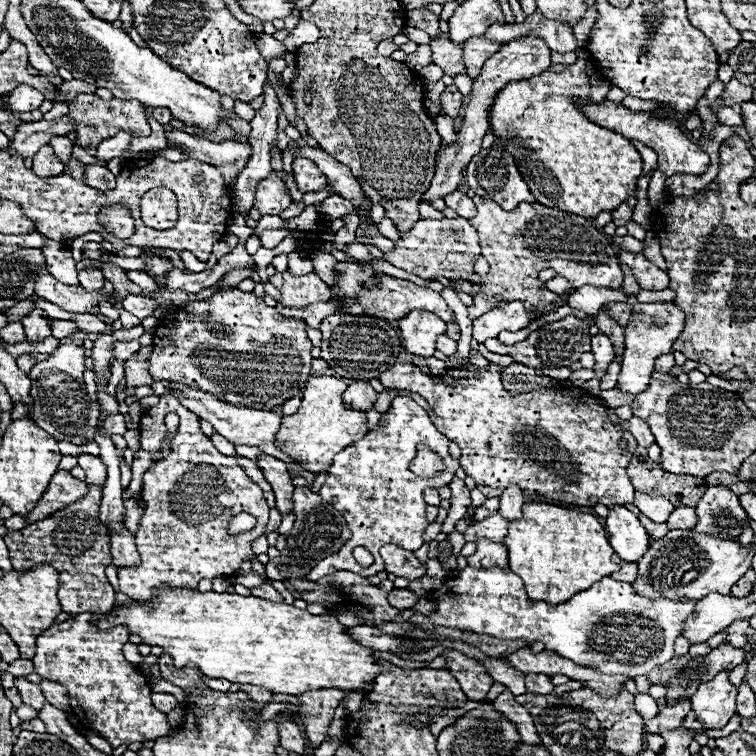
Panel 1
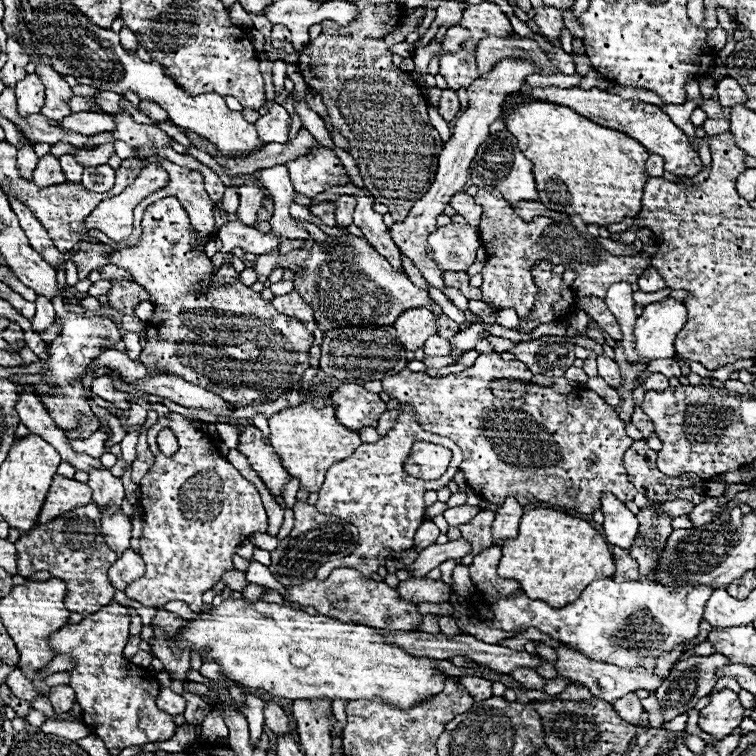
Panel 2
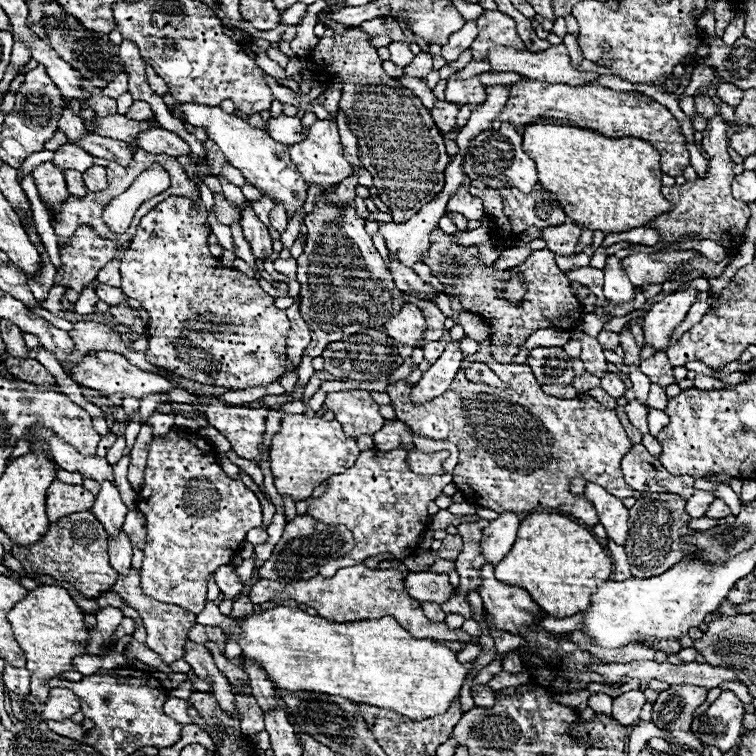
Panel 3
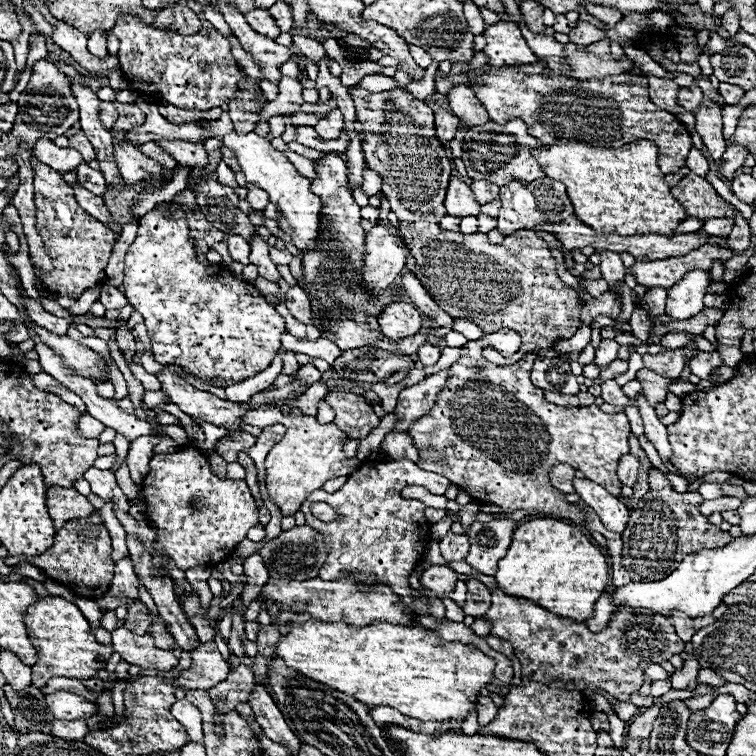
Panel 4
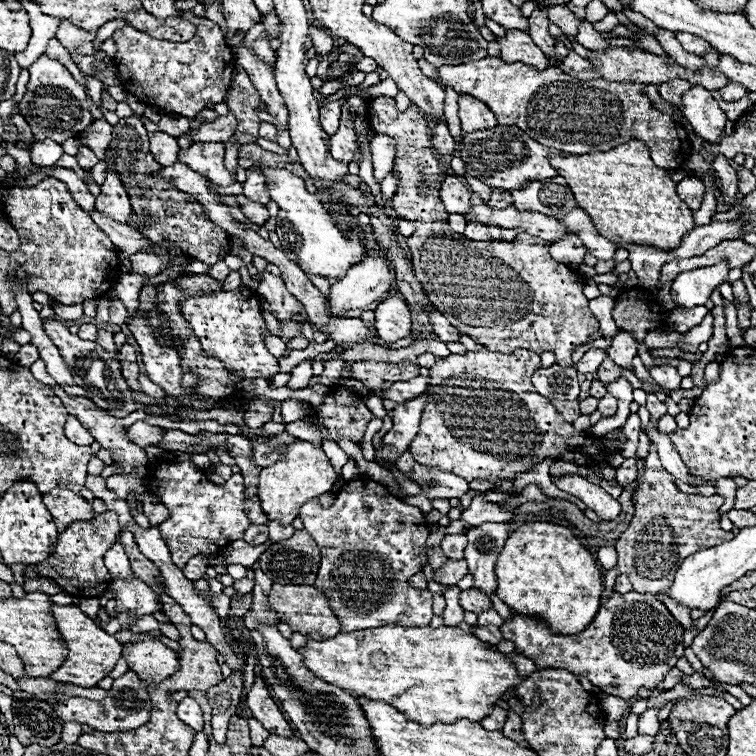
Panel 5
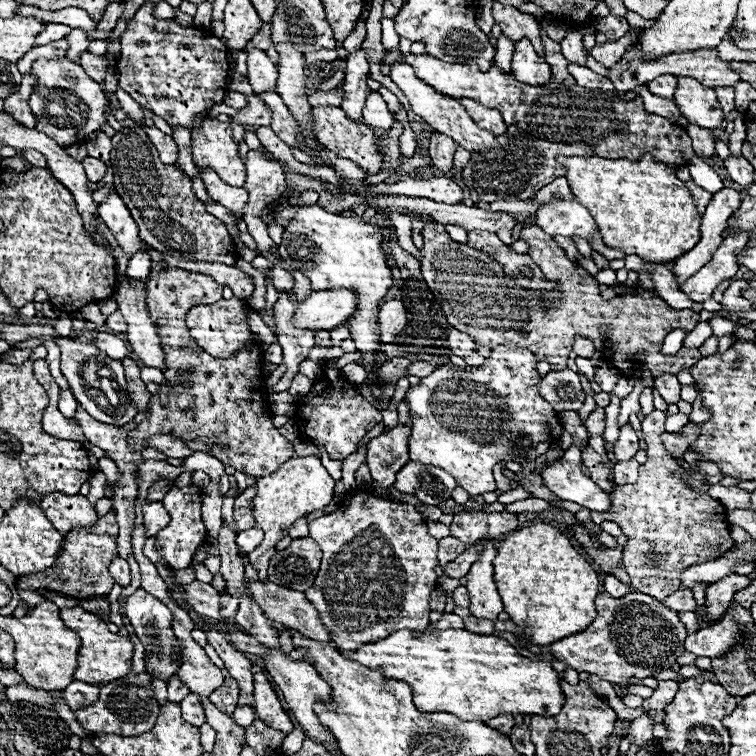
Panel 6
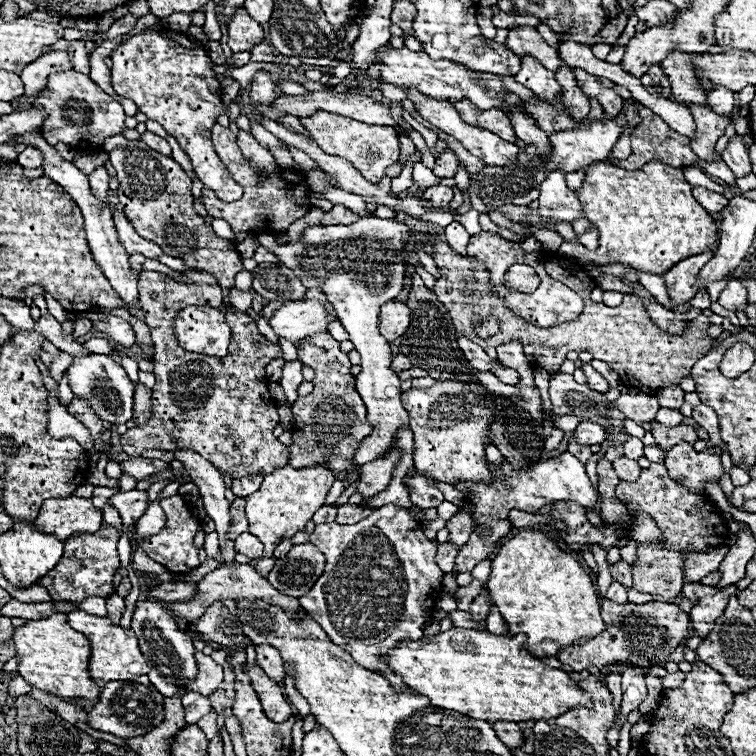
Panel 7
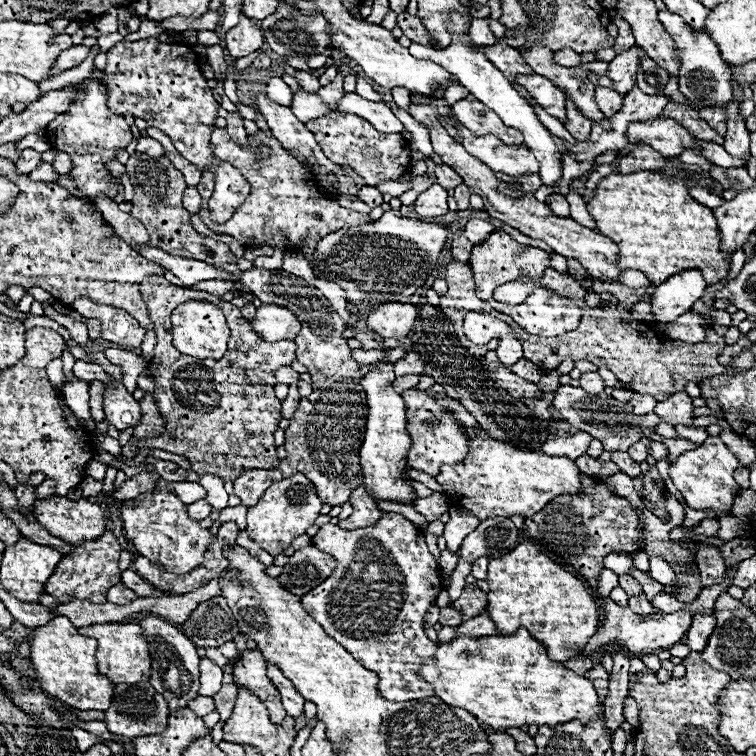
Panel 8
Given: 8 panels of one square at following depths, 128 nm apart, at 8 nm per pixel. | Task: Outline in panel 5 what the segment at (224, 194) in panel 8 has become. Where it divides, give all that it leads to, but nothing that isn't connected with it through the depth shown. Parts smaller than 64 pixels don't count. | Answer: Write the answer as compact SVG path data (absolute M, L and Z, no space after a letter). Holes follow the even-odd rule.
M132 26L116 30L112 38L118 46L114 58L122 86L146 106L162 114L194 118L206 104L224 100L232 80L234 54L218 26L196 26L196 34L188 42L156 40ZM238 194L238 196L236 196L236 202L238 202L238 206L240 206L242 214L244 214L246 218L250 218L250 222L254 222L254 224L258 224L258 226L264 226L264 224L266 224L266 220L270 218L270 214L268 214L266 206L256 204L256 202L248 200L248 198L246 198L246 196L242 196L242 194Z

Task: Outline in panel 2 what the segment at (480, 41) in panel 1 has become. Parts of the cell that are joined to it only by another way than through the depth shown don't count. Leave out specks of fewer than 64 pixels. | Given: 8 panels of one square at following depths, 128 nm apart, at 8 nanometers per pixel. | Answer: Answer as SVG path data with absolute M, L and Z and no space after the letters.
M488 36L484 38L476 48L476 62L480 74L490 72L498 60L512 58L512 60L530 60L538 66L542 76L560 74L560 70L554 66L552 58L538 46L536 40L530 38L496 38Z

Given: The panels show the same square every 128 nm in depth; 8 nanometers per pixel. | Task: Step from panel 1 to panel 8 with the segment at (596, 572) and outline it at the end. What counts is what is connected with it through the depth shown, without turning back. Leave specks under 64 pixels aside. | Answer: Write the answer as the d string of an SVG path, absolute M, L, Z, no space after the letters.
M520 544L508 556L500 556L490 560L488 578L488 616L496 624L500 634L514 634L518 628L526 628L536 640L540 640L548 648L548 658L566 662L580 654L588 640L594 636L598 628L598 608L594 598L588 594L588 588L574 574L562 570L548 556L544 556L534 544Z

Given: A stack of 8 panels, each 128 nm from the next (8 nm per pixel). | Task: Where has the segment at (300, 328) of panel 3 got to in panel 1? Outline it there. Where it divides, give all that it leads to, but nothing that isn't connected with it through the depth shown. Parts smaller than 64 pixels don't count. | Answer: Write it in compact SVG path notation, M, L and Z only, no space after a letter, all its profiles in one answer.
M284 272L284 284L276 302L282 308L306 308L314 302L330 300L330 296L330 288L316 274L290 276L290 272Z

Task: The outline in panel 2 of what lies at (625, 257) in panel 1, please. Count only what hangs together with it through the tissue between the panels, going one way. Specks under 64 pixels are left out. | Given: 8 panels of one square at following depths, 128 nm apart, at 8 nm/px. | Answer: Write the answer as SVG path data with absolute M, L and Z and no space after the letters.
M650 268L650 270L638 280L638 286L640 286L642 292L658 292L658 290L662 290L666 284L664 284L664 280L660 278L660 274L658 274L654 268Z

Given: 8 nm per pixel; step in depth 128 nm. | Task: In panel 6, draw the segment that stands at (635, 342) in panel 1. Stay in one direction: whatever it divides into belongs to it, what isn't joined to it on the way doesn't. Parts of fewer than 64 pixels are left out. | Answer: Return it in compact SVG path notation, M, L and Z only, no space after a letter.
M742 230L730 232L716 250L714 258L704 268L700 268L700 272L690 276L680 286L680 290L692 302L704 302L706 298L710 298L710 294L718 284L722 284L724 280L732 278L738 272L738 254L748 244L750 236L752 232L742 232Z

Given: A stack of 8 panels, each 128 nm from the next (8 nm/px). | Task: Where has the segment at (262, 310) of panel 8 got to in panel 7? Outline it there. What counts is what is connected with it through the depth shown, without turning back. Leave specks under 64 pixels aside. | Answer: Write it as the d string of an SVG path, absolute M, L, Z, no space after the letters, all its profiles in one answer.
M318 300L286 302L274 312L270 326L276 336L296 342L304 336L310 336L312 332L328 330L332 320L334 316Z

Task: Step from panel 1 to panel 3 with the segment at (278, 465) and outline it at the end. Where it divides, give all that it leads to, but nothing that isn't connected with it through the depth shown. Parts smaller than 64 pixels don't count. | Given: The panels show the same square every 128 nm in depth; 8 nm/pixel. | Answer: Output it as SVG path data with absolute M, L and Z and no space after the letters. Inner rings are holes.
M200 396L198 404L200 406L196 406L196 410L202 412L210 420L210 424L228 438L228 442L232 444L232 450L238 456L254 460L254 462L262 460L260 442L262 442L262 434L264 434L264 418L272 406L262 404L262 402L252 402L250 408L248 406L232 406L228 402L218 400L218 398L206 398L206 396ZM258 408L262 408L262 410L258 410Z

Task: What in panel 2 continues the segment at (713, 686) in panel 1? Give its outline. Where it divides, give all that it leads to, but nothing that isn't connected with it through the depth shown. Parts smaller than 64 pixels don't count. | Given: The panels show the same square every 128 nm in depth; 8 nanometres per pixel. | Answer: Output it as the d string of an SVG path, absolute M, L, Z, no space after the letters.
M720 690L712 694L712 700L706 708L700 710L698 726L712 734L716 740L722 740L740 726L744 718L744 708L738 700L738 694L732 690Z

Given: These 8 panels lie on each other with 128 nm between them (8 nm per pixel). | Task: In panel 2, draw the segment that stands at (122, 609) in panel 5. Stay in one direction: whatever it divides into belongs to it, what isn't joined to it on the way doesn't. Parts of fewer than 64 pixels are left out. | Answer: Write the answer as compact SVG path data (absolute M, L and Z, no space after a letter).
M118 510L116 514L102 514L102 534L106 544L120 556L130 548L132 538L132 522Z

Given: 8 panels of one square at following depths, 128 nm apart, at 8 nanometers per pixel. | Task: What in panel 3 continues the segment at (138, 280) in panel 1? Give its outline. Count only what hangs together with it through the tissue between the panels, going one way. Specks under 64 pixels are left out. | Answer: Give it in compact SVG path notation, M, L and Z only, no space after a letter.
M130 242L122 244L122 246L118 248L116 258L114 258L112 262L108 262L108 264L106 264L106 266L104 266L104 268L98 272L98 276L96 276L96 280L98 280L98 282L108 284L108 286L114 286L114 288L120 288L120 258L122 258L124 250L128 250L128 246L130 246Z

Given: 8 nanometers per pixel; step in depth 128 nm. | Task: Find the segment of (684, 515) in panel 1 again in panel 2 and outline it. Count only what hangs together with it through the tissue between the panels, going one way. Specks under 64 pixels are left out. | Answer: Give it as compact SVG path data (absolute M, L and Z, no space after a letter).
M706 496L696 508L692 514L688 514L688 518L694 522L694 526L702 526L702 524L708 524L716 518L716 514L720 512L720 506L726 504L728 498L720 496L720 498L712 498L712 496Z

